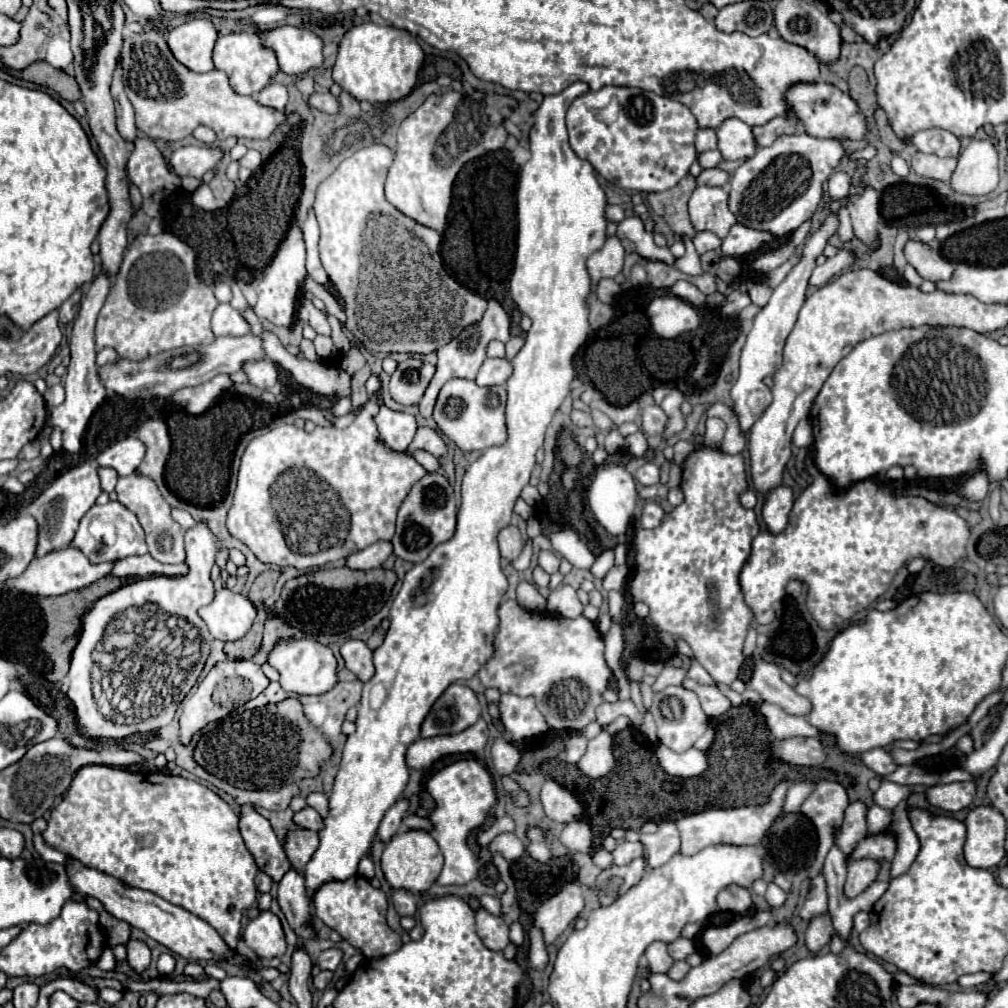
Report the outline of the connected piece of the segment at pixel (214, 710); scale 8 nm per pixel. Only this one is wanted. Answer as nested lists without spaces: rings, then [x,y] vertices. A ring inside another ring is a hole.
[[[224,661],[214,665],[214,669],[196,687],[194,695],[184,705],[184,711],[180,715],[180,743],[188,745],[194,733],[198,733],[202,727],[206,727],[212,721],[224,719],[234,707],[244,705],[246,701],[258,697],[268,685],[270,679],[262,673],[260,665],[256,665],[254,661]]]

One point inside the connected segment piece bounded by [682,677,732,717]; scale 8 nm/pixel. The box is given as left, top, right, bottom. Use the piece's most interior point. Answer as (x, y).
(713, 702)

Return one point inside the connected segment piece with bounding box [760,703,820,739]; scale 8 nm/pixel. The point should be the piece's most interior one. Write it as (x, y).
(781, 725)

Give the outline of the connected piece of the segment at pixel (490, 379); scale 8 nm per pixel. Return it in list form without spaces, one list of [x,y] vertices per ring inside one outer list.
[[[486,359],[478,371],[476,383],[482,387],[502,385],[512,375],[512,363],[508,359]]]

